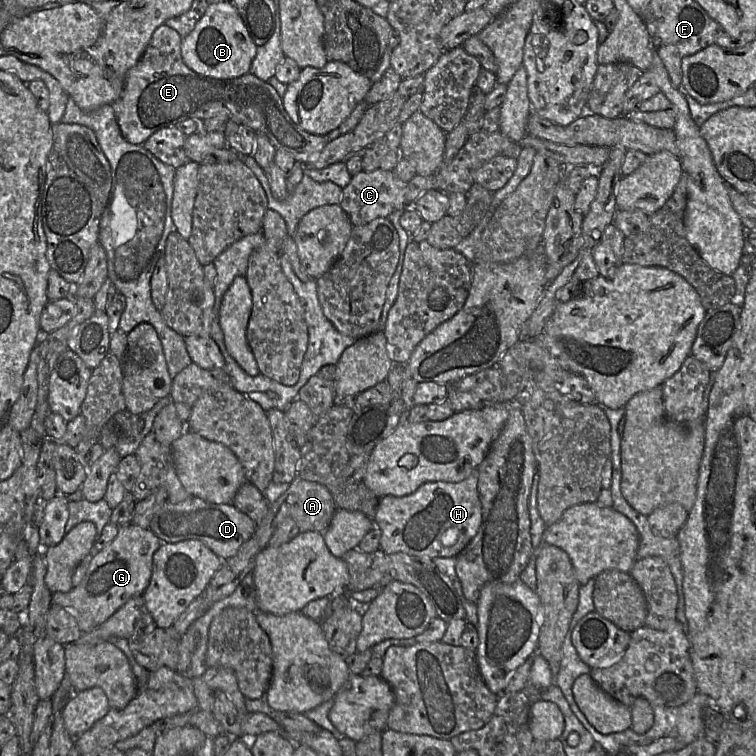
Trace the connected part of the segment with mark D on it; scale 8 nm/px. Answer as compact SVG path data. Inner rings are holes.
M196 496L177 504L165 503L150 523L150 530L163 542L199 540L222 560L236 555L240 547L253 536L256 527L257 523L233 504L210 503Z

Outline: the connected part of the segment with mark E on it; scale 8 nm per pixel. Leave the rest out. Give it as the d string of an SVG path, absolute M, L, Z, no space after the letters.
M160 25L138 62L127 72L120 97L111 106L122 136L131 144L143 143L162 128L175 127L186 119L226 115L229 120L264 134L270 143L289 153L295 161L311 163L330 142L326 135L313 135L295 124L277 91L251 72L231 79L203 76L186 66L181 56L182 37L173 28Z

